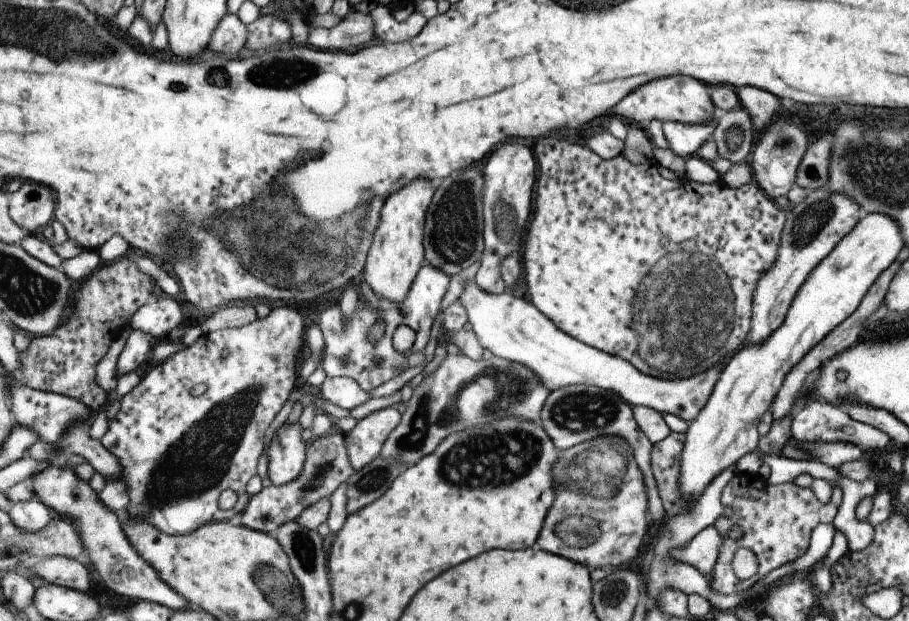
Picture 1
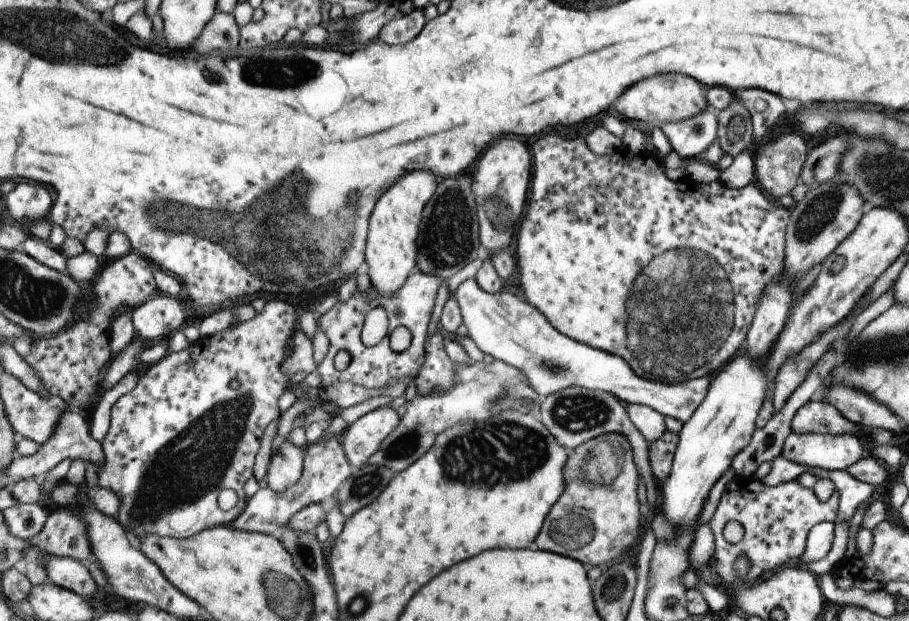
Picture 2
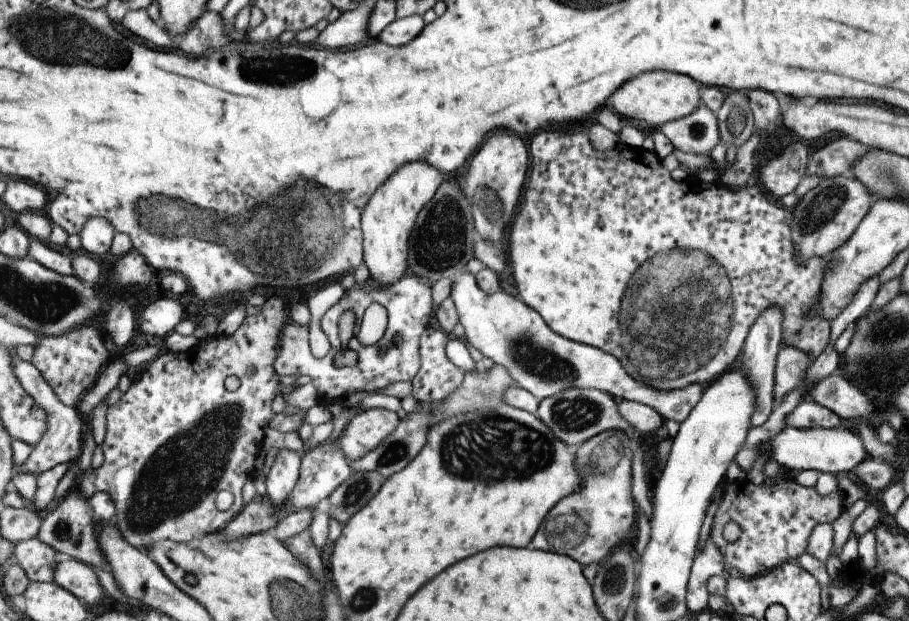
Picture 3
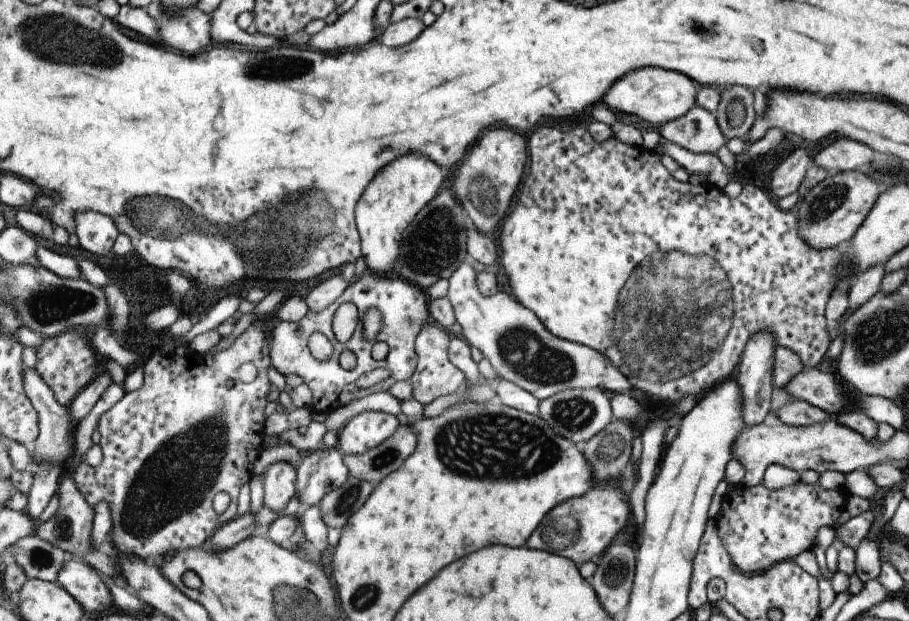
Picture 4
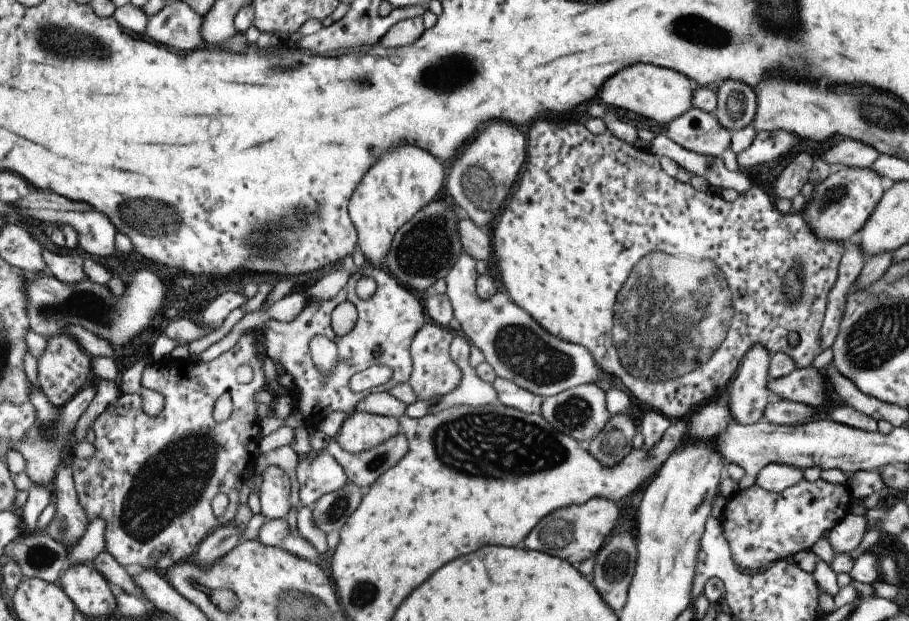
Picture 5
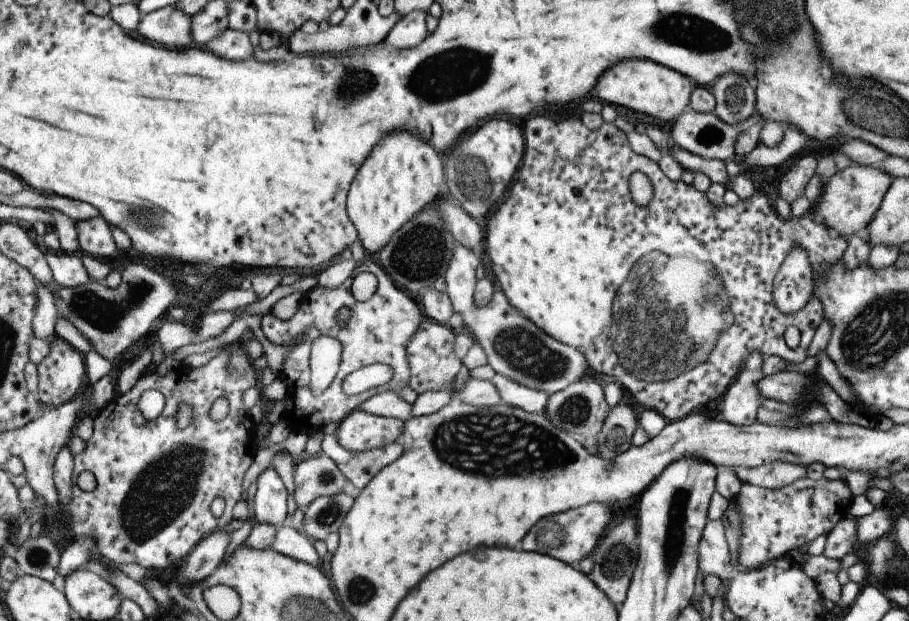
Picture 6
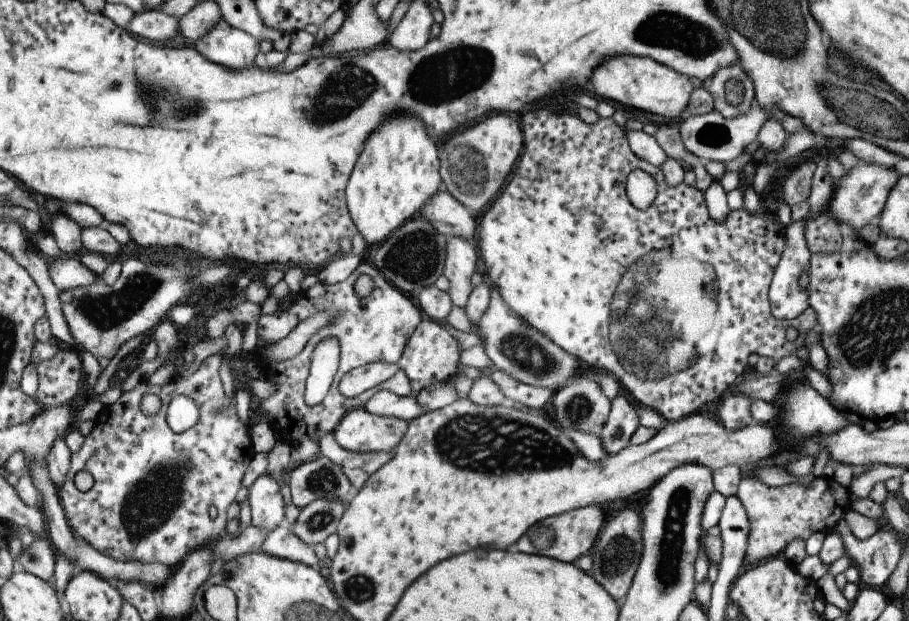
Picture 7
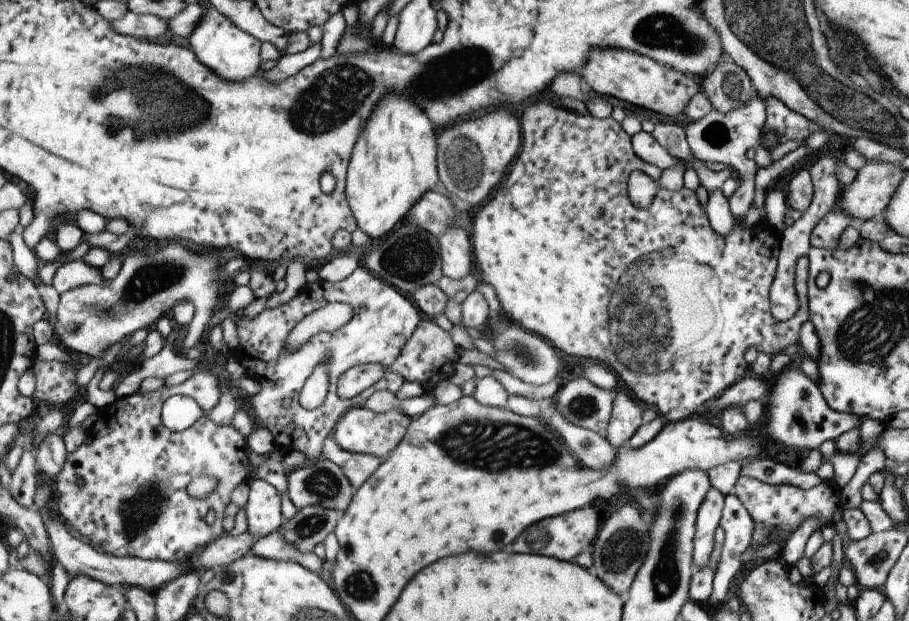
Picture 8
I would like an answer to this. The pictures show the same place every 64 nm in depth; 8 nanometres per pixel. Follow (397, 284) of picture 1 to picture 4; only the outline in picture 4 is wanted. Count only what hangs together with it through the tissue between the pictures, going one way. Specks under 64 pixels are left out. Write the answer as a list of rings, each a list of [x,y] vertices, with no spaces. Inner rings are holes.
[[[409,154],[387,166],[365,192],[365,198],[357,202],[357,224],[363,240],[363,258],[371,272],[379,276],[395,276],[393,270],[401,258],[401,246],[405,232],[413,220],[429,206],[445,182],[443,166],[433,162],[429,156]]]

